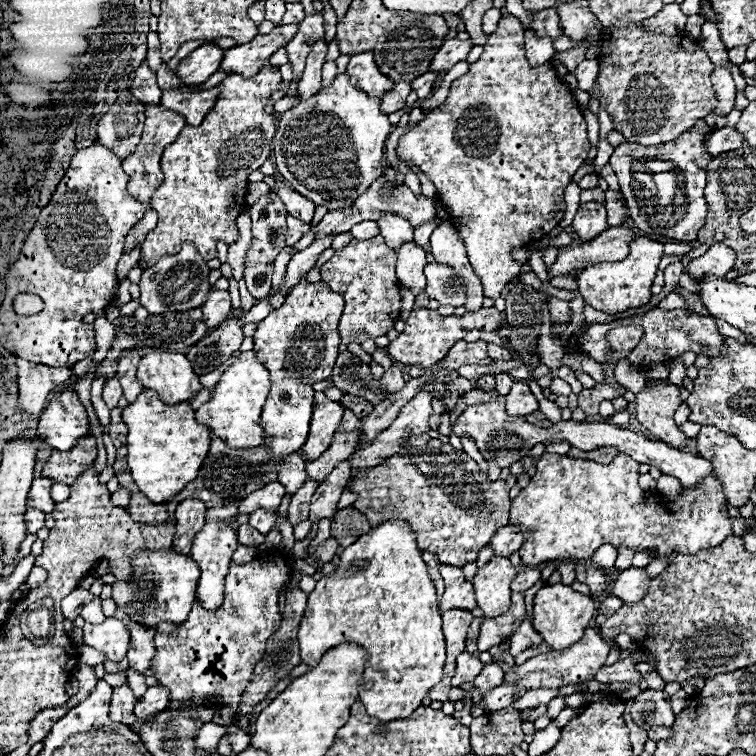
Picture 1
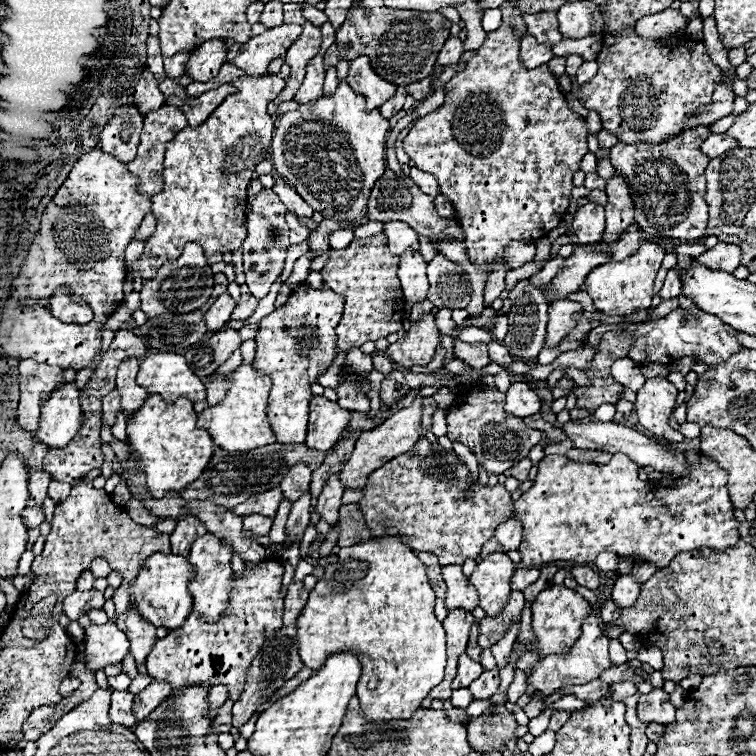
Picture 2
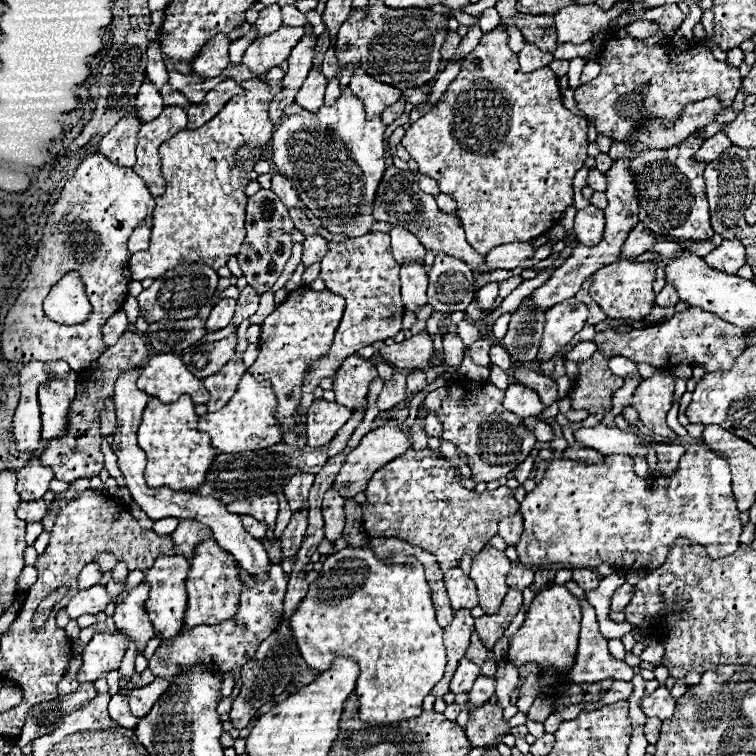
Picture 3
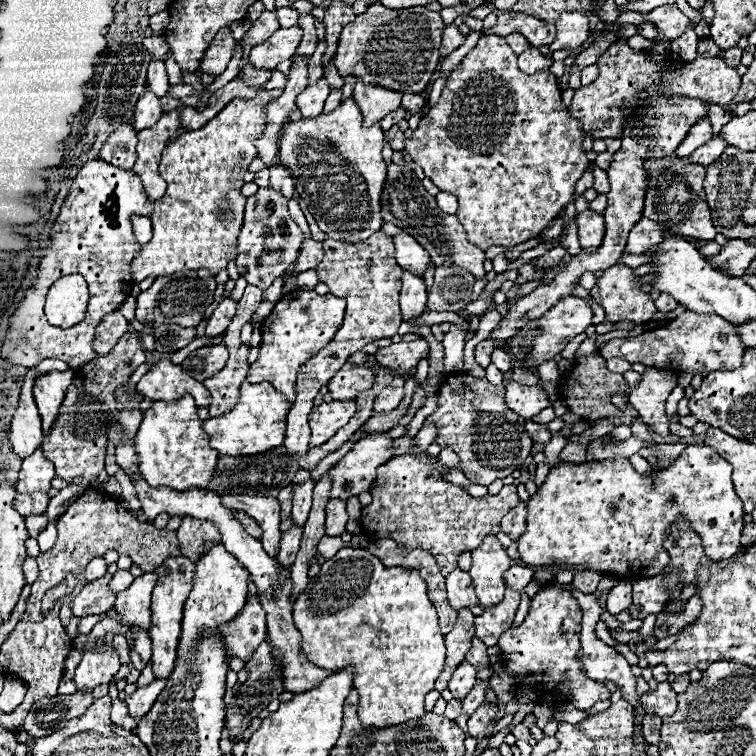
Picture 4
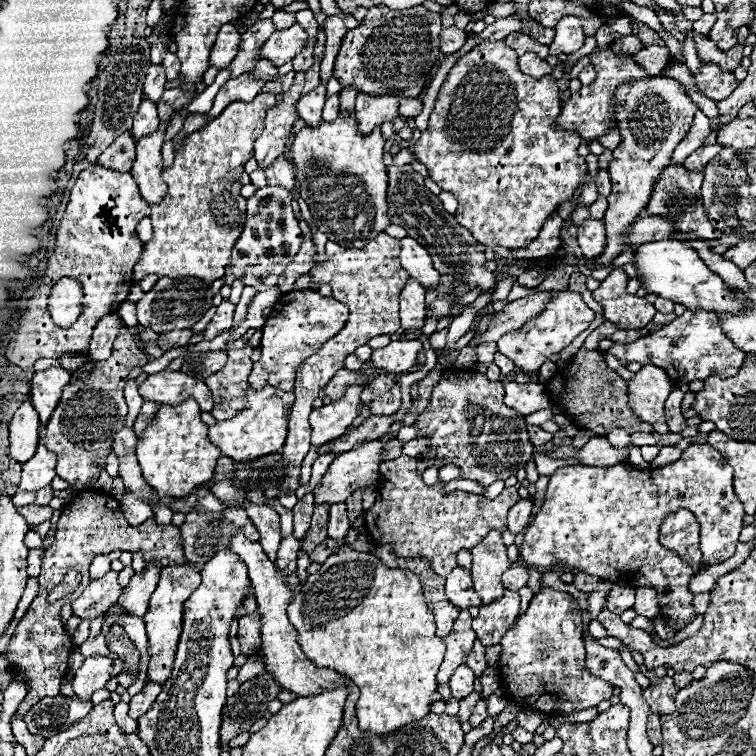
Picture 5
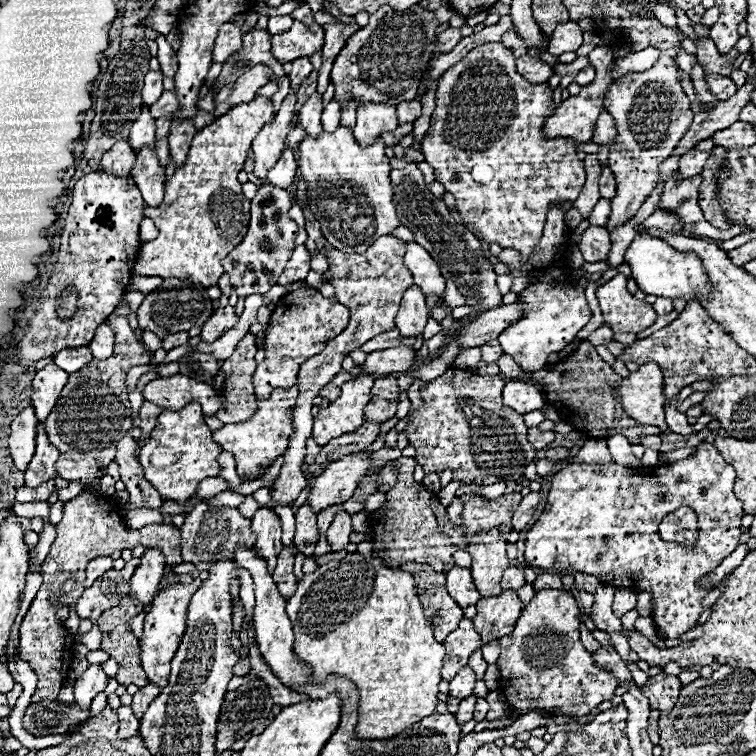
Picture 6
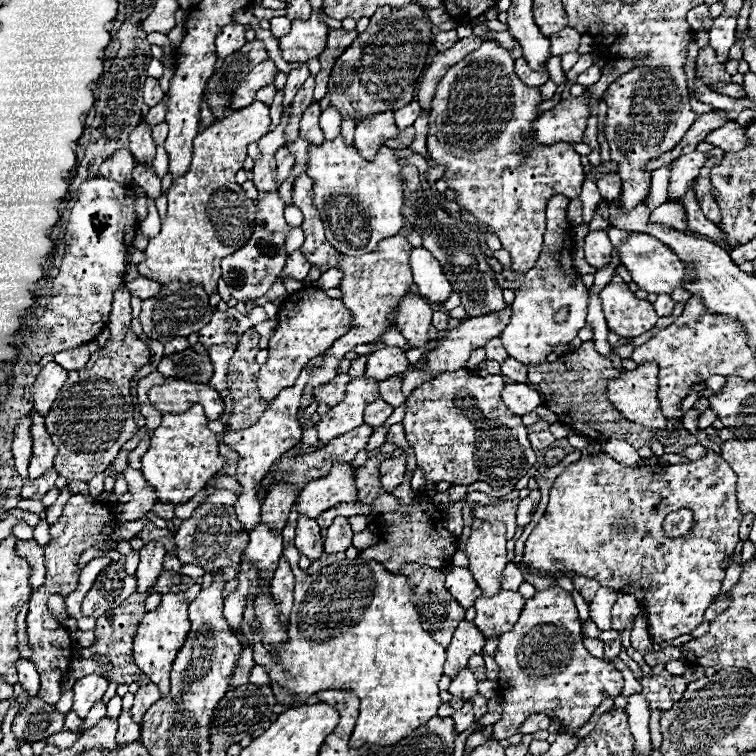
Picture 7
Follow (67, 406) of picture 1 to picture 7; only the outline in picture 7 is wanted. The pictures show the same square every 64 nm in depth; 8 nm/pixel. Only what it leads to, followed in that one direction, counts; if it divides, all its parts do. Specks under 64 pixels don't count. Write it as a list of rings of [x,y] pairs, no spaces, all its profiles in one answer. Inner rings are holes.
[[[50,362],[42,368],[42,372],[36,376],[34,382],[34,410],[42,416],[46,416],[52,408],[52,402],[56,400],[60,388],[68,380],[68,370],[64,370],[60,364]]]

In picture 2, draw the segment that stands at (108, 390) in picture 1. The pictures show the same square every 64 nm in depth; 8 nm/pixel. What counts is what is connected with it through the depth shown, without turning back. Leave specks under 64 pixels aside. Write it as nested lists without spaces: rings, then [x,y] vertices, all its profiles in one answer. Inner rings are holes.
[[[114,388],[112,392],[108,392],[108,394],[102,398],[102,416],[104,416],[104,420],[108,422],[108,426],[114,424],[118,410],[120,410],[120,394],[118,394],[118,390]]]

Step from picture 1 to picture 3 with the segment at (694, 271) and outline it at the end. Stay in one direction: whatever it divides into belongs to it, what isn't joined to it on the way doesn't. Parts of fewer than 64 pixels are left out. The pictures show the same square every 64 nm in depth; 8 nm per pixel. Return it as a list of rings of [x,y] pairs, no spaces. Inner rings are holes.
[[[724,240],[720,246],[716,246],[710,254],[704,256],[704,262],[716,270],[736,274],[738,268],[742,268],[746,262],[746,250],[736,240]]]

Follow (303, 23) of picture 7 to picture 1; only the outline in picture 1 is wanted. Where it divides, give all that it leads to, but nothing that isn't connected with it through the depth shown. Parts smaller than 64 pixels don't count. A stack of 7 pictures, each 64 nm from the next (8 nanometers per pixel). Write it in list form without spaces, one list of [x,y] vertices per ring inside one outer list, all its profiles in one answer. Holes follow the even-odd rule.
[[[286,24],[286,26],[276,26],[270,34],[258,34],[252,42],[232,46],[224,52],[220,68],[224,72],[240,74],[244,78],[252,78],[264,62],[284,44],[288,44],[288,38],[296,32],[296,24]]]

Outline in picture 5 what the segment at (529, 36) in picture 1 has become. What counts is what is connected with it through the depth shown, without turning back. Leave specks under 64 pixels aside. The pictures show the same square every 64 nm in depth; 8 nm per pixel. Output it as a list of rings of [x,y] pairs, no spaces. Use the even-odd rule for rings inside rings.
[[[526,52],[524,56],[520,56],[520,70],[528,76],[540,78],[544,74],[550,74],[552,66],[546,60],[542,60],[536,52]]]

